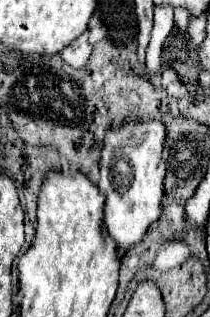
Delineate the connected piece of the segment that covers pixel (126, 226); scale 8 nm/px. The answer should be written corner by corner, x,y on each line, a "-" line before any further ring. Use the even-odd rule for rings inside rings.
159,121
111,127
105,137
105,147
99,163
101,177
97,181
97,187
107,197
103,207
103,221
109,237
117,243
119,253
127,253
131,247
139,245
147,229
161,215
165,177
165,163
161,161
163,139
165,125
159,125

